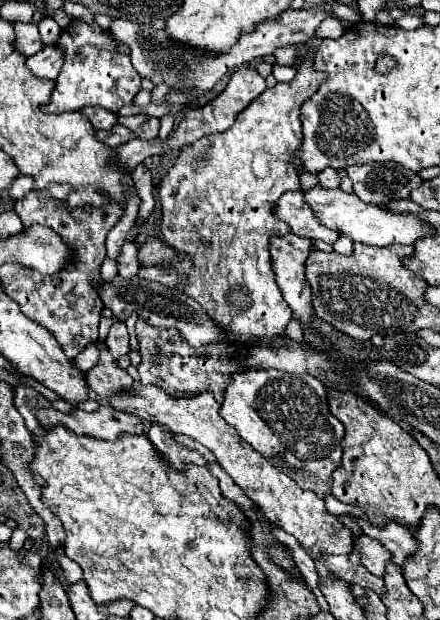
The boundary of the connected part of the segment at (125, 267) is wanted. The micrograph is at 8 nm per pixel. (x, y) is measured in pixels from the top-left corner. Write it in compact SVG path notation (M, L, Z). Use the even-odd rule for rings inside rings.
M124 240L122 250L120 250L118 258L116 258L116 264L118 264L118 272L120 272L120 276L124 276L124 278L132 278L132 276L138 274L140 264L138 264L138 260L136 260L136 254L138 254L136 244L130 242L130 240Z

